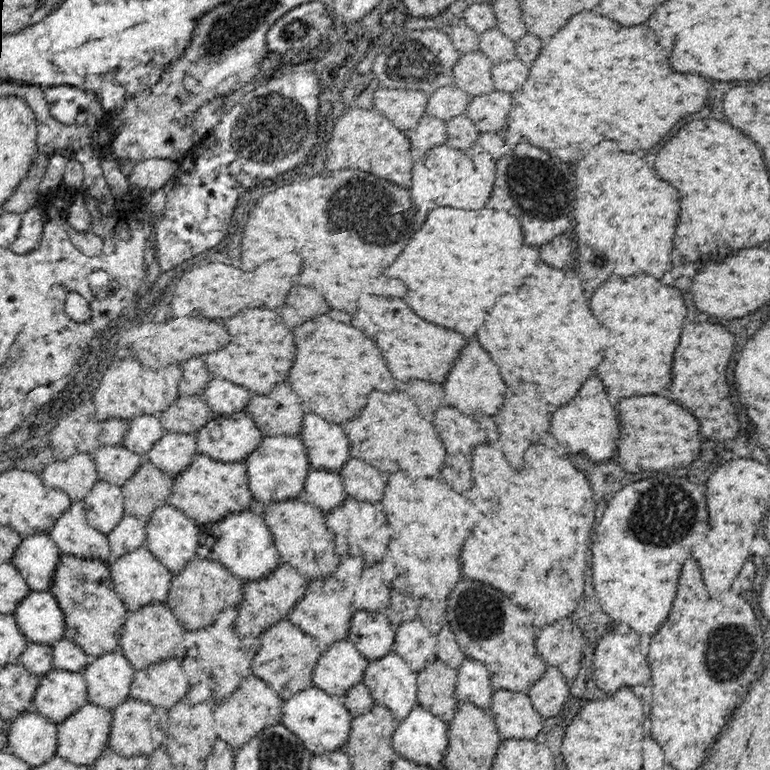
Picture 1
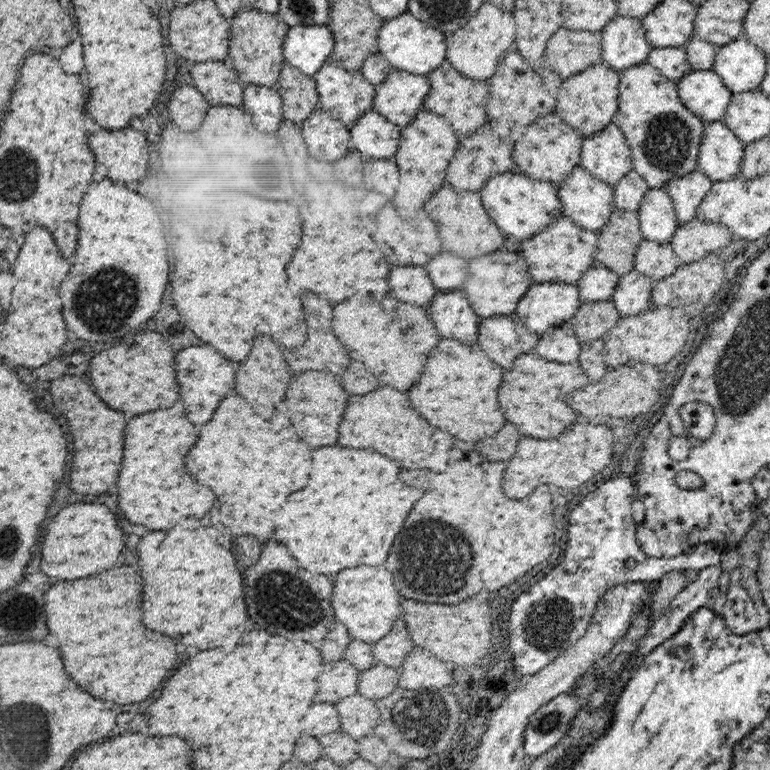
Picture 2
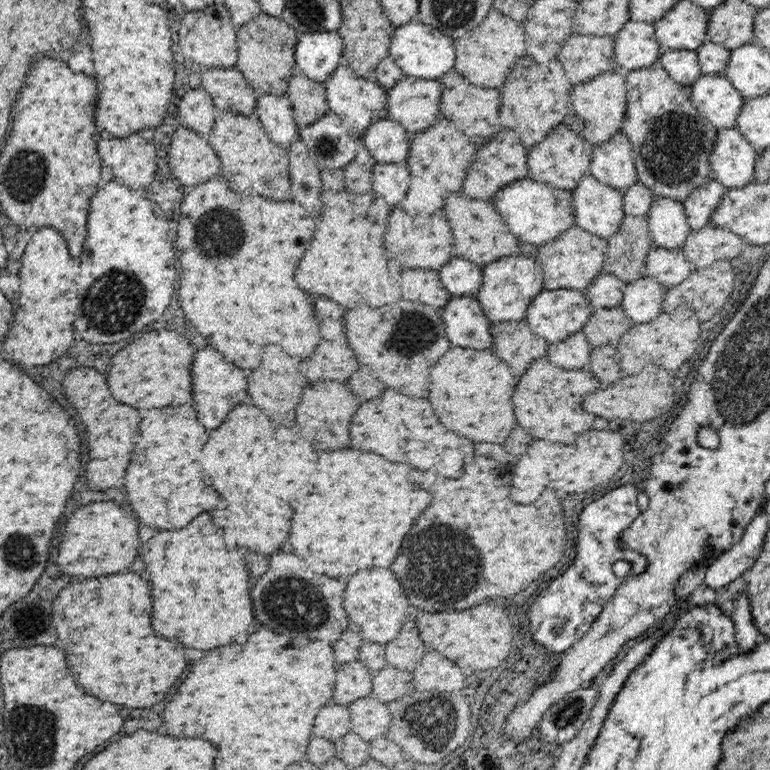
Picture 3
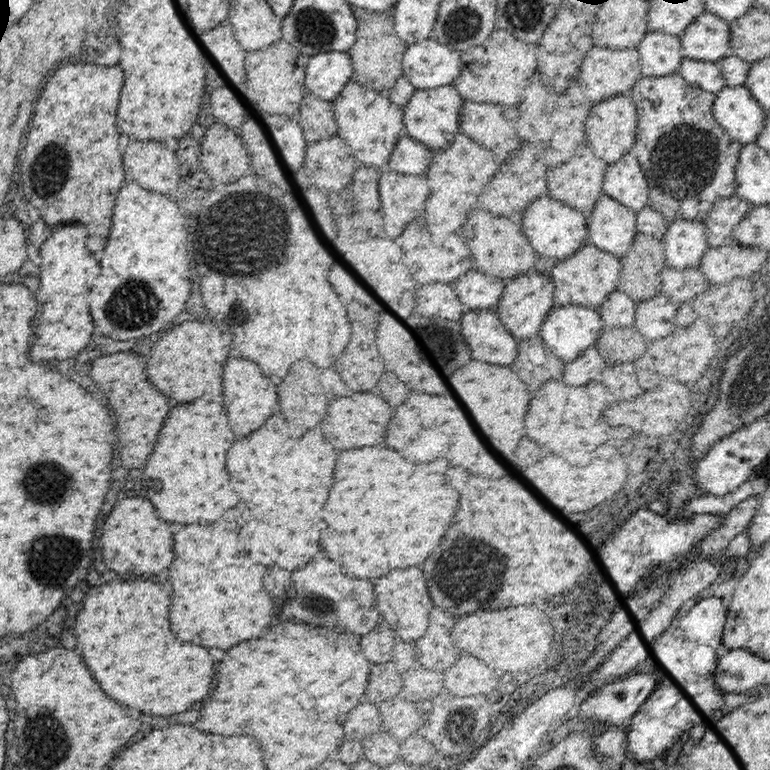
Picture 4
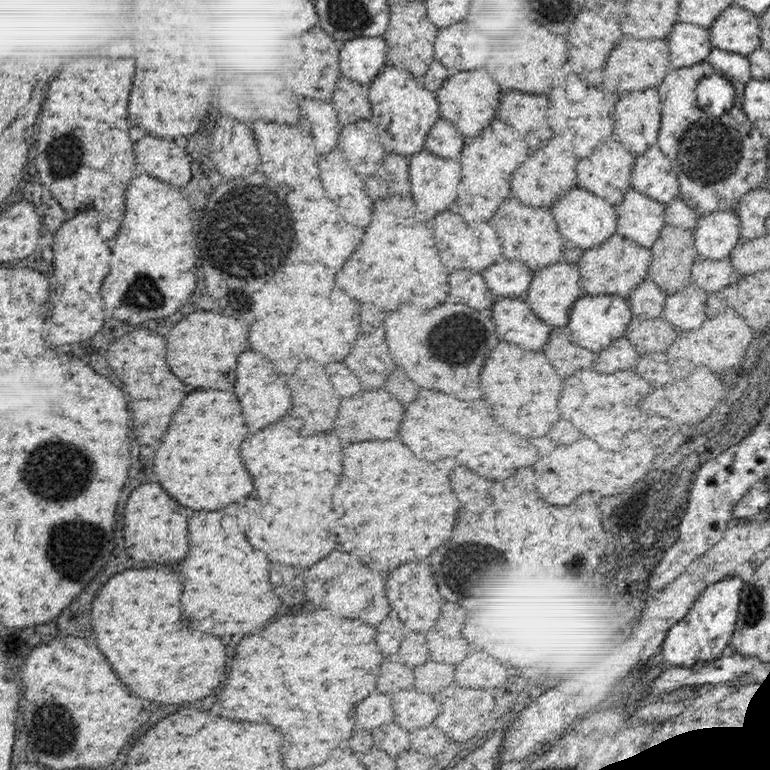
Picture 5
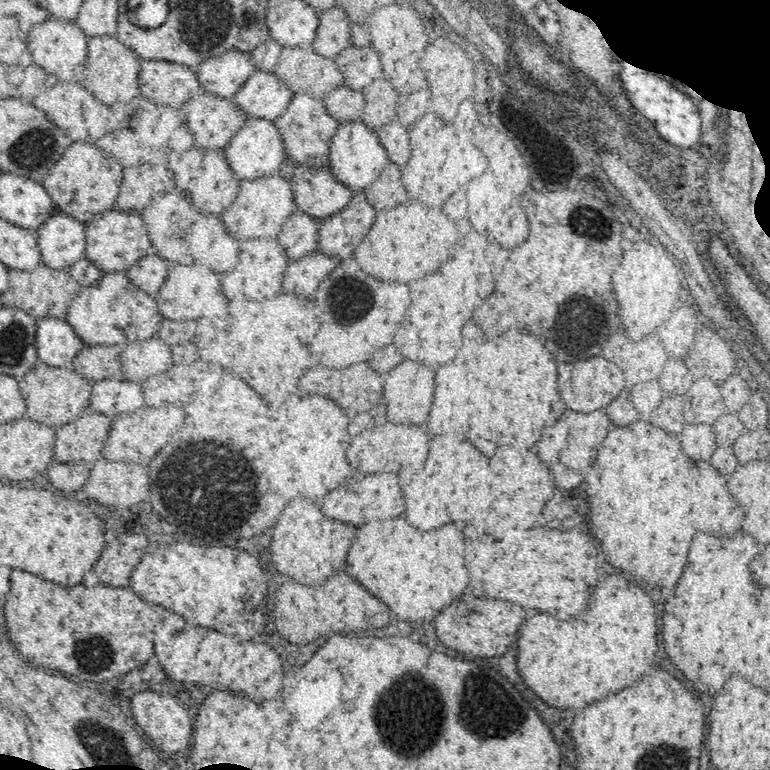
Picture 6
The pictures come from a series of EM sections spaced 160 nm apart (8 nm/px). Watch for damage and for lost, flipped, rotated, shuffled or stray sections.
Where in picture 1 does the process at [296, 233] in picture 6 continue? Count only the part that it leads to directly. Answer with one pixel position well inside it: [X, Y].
[322, 488]

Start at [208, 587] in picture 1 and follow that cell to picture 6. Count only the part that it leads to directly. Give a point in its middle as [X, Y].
[215, 119]

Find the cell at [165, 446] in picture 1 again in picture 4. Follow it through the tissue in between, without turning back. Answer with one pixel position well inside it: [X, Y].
[620, 311]

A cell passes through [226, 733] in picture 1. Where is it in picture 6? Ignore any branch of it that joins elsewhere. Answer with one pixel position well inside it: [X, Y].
[86, 181]

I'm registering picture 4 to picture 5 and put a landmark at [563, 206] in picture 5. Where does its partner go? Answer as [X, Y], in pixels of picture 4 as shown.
[545, 223]

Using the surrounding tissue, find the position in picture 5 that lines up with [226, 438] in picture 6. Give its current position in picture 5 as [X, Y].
[307, 248]

